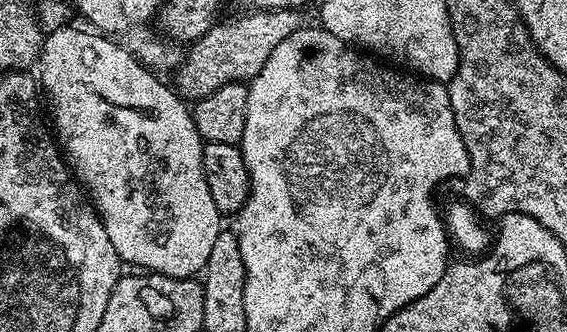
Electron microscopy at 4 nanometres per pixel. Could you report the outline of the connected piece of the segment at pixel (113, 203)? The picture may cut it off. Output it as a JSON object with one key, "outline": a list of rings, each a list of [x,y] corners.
{"outline":[[[55,28],[45,33],[42,41],[42,76],[40,75],[40,88],[48,101],[48,112],[54,115],[52,128],[56,139],[64,149],[68,167],[76,177],[79,185],[84,189],[94,211],[102,219],[104,230],[108,230],[108,238],[112,238],[112,246],[116,246],[116,254],[127,265],[139,264],[149,269],[151,273],[174,277],[197,277],[208,262],[208,254],[212,254],[212,246],[216,238],[224,230],[223,217],[216,210],[216,202],[212,202],[212,194],[208,191],[208,181],[204,179],[204,166],[202,165],[203,138],[194,128],[191,109],[184,103],[181,95],[173,87],[170,88],[162,80],[157,80],[155,73],[145,68],[131,54],[125,46],[121,46],[117,39],[97,31],[85,32],[82,28]]]}

